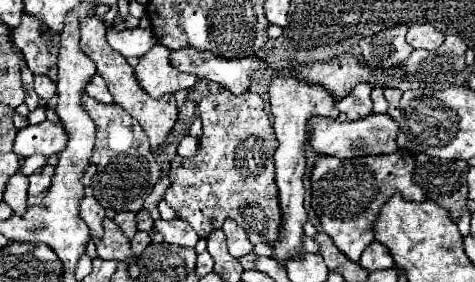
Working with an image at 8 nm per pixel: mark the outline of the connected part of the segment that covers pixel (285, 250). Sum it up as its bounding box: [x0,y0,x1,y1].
[270,75,340,265]

